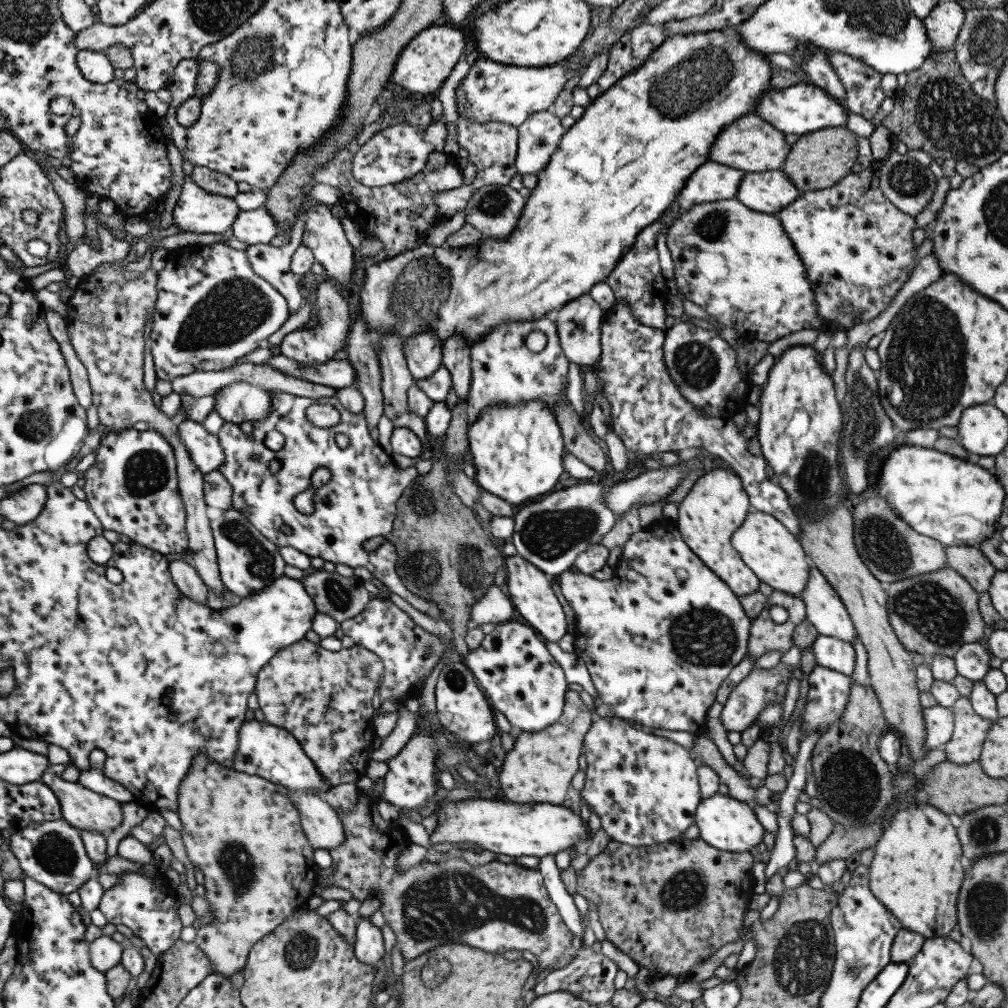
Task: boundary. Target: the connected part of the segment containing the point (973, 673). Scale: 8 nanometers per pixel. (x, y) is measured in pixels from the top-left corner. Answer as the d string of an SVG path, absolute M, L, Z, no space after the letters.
M977 642L962 644L951 656L956 674L971 682L979 682L991 668L989 655L988 650Z

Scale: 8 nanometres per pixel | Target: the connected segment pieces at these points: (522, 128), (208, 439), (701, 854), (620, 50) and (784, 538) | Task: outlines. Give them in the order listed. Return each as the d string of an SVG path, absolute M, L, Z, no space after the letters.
M551 109L530 114L516 129L514 165L520 175L543 170L566 131Z
M187 418L176 421L176 429L197 470L201 474L217 471L224 454L216 435L209 434L201 423Z
M679 836L666 844L650 845L647 847L633 846L608 840L605 848L599 854L591 857L585 866L577 871L575 892L580 894L589 903L589 906L597 912L597 920L603 928L605 939L611 942L623 954L626 954L640 968L645 968L655 979L663 976L681 976L683 980L689 980L687 971L694 966L706 961L713 953L727 942L737 942L742 936L742 918L747 911L749 898L753 894L753 857L747 852L727 852L708 848L701 838L687 839Z
M662 23L641 24L620 36L620 40L610 46L605 70L596 80L599 94L641 66L652 50L661 45L667 36L669 34L664 30Z
M749 510L743 522L730 536L730 545L745 566L773 591L799 596L807 582L810 563L796 536L770 514Z

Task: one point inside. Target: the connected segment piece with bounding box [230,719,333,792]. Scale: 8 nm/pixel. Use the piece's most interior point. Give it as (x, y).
(263, 750)

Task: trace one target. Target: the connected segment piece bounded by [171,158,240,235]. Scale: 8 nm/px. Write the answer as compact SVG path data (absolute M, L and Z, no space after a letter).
M182 158L182 171L184 174L183 184L177 202L171 212L173 225L178 228L179 233L192 232L195 234L220 234L231 229L231 225L240 211L236 208L232 198L221 195L209 194L199 188L191 178L191 171L194 166Z

